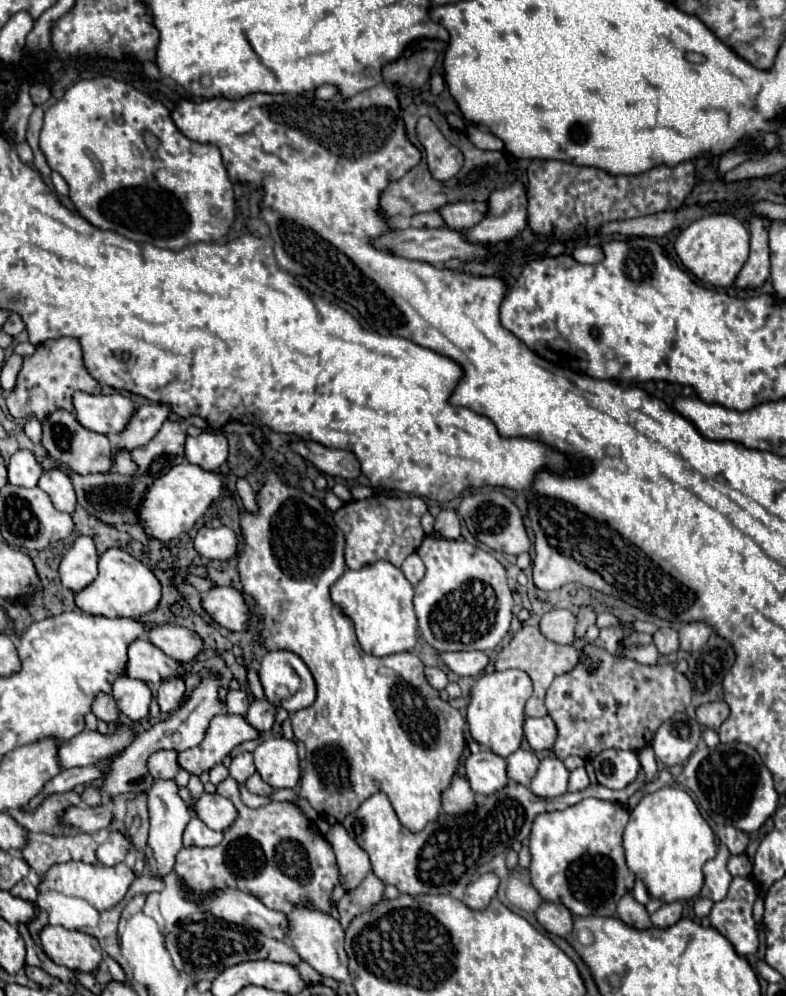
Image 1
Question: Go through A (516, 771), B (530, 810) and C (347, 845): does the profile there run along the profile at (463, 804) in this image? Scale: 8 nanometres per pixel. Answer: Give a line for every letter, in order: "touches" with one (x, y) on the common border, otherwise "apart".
A: apart
B: touches (465, 811)
C: apart

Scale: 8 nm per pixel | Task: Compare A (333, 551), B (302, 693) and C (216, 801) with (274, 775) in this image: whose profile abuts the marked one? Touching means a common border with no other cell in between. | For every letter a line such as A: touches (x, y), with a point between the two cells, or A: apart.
A: touches (300, 773)
B: apart
C: apart

